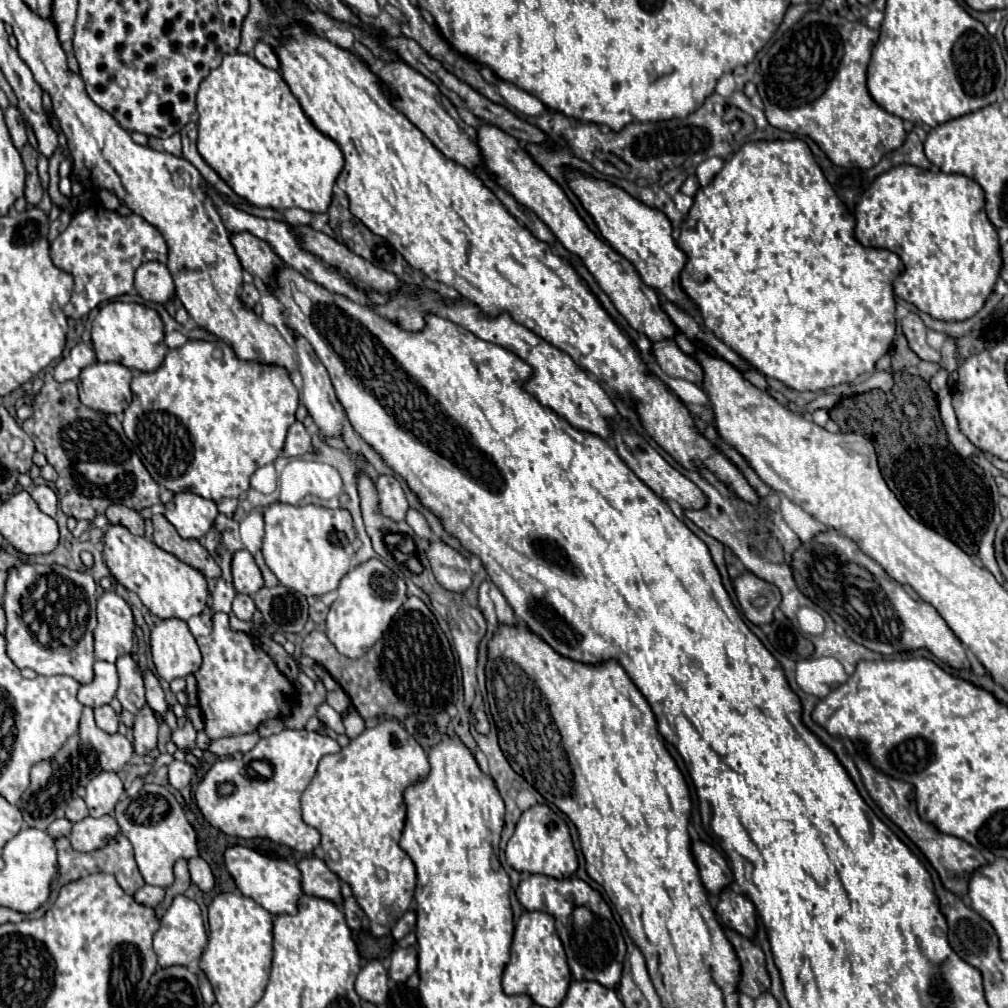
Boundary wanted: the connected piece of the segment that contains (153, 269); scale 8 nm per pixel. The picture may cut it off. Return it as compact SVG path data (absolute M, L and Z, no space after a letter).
M148 261L136 269L134 289L142 299L154 303L166 303L174 297L174 281L168 267L160 261Z

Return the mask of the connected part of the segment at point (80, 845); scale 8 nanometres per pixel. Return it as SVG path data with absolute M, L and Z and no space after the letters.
M114 815L104 817L84 817L82 821L76 821L70 831L70 843L76 851L90 853L94 849L104 847L116 833L120 831Z

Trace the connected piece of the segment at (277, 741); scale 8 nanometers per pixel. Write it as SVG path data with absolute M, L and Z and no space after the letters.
M284 729L278 735L262 737L242 759L222 759L212 765L194 793L198 809L212 827L226 835L264 837L298 853L310 853L320 845L320 833L302 821L300 797L310 785L318 761L338 751L340 745L320 733Z

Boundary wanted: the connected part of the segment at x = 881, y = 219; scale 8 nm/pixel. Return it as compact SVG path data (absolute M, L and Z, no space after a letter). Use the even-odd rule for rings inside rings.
M898 165L882 173L862 195L856 207L856 239L866 247L888 249L904 263L904 273L894 281L894 293L940 321L966 321L988 301L1000 277L1002 257L998 231L984 211L984 191L964 175L946 175Z

